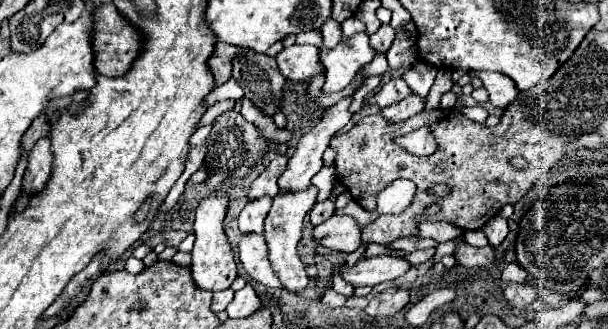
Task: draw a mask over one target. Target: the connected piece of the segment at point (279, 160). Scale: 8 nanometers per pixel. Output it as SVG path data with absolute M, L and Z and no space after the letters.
M278 155L269 165L258 175L258 179L252 181L252 189L248 191L248 199L270 195L274 197L279 193L278 179L285 171L289 158L286 155Z

